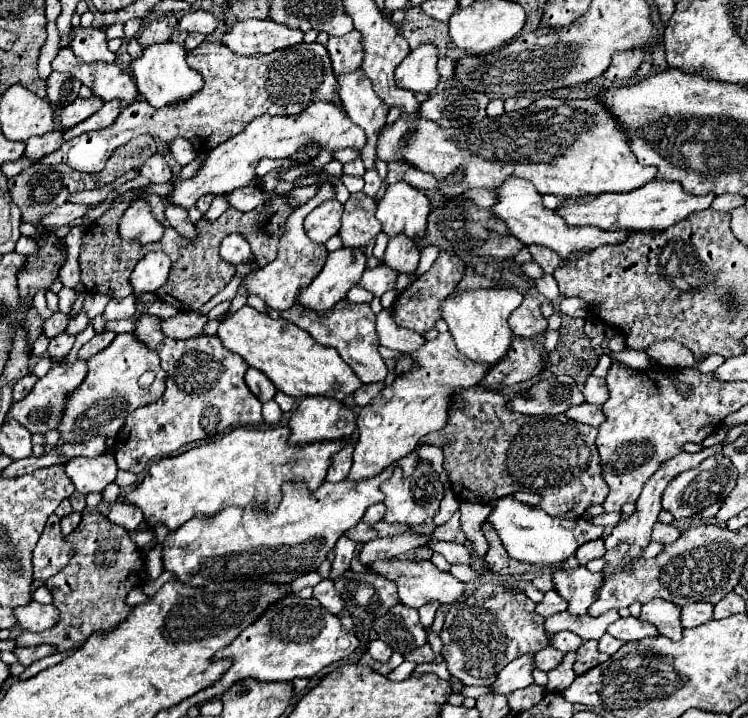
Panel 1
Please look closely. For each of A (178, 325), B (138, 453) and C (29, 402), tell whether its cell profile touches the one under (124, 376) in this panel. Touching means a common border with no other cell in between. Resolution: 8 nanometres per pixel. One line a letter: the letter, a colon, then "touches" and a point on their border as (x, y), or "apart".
A: apart
B: touches (165, 382)
C: touches (69, 392)

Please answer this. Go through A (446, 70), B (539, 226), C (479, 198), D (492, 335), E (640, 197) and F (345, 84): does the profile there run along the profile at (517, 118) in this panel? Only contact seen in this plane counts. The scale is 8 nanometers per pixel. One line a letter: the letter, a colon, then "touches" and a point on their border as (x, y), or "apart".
A: apart
B: touches (520, 178)
C: touches (477, 187)
D: apart
E: touches (609, 192)
F: touches (377, 141)

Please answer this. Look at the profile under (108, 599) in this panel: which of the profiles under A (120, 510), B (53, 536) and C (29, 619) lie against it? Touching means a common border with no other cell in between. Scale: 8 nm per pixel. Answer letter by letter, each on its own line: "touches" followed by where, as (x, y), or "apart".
A: touches (116, 523)
B: touches (68, 559)
C: touches (49, 626)

